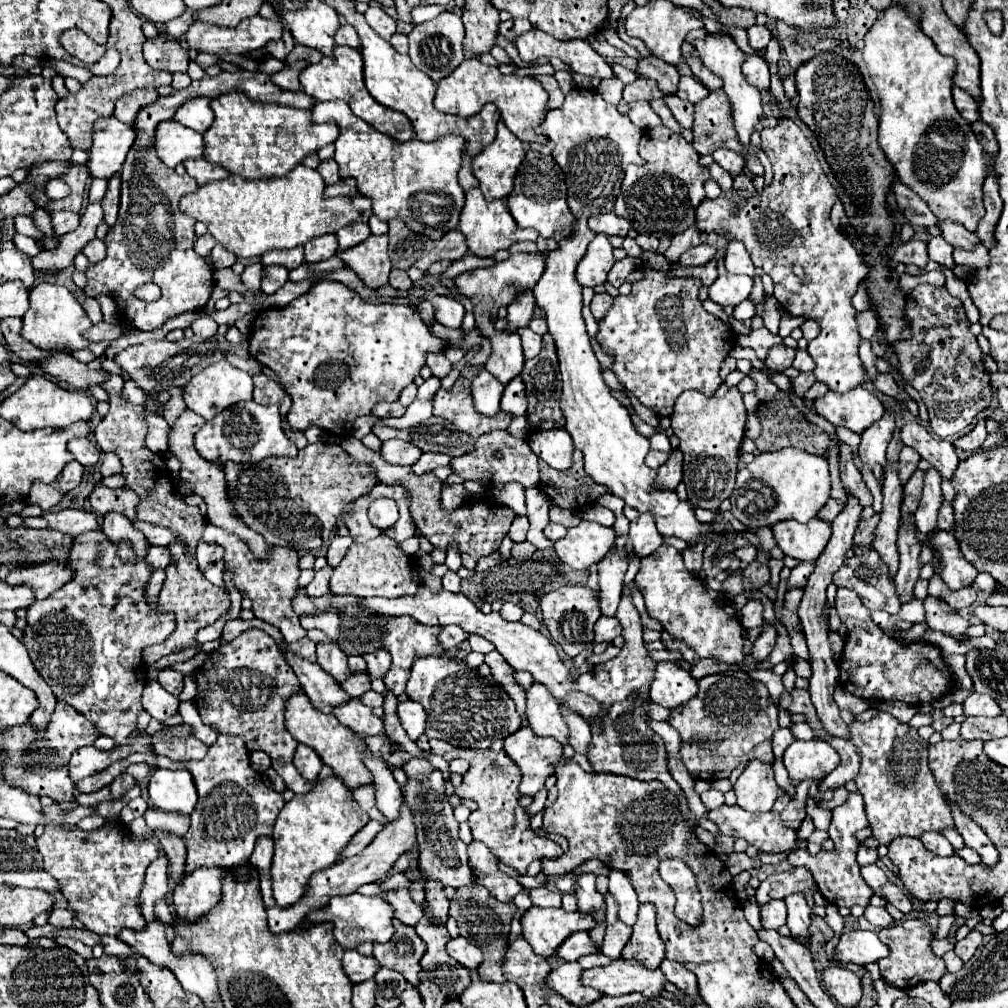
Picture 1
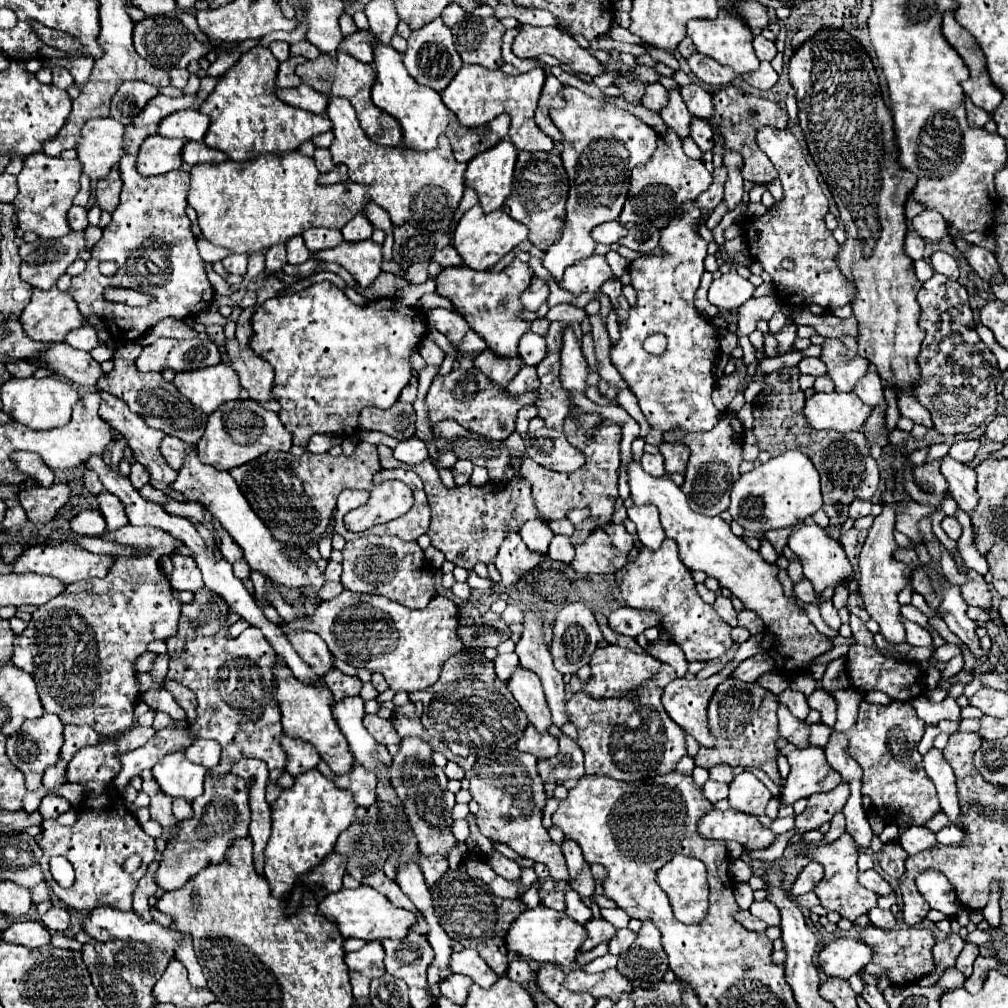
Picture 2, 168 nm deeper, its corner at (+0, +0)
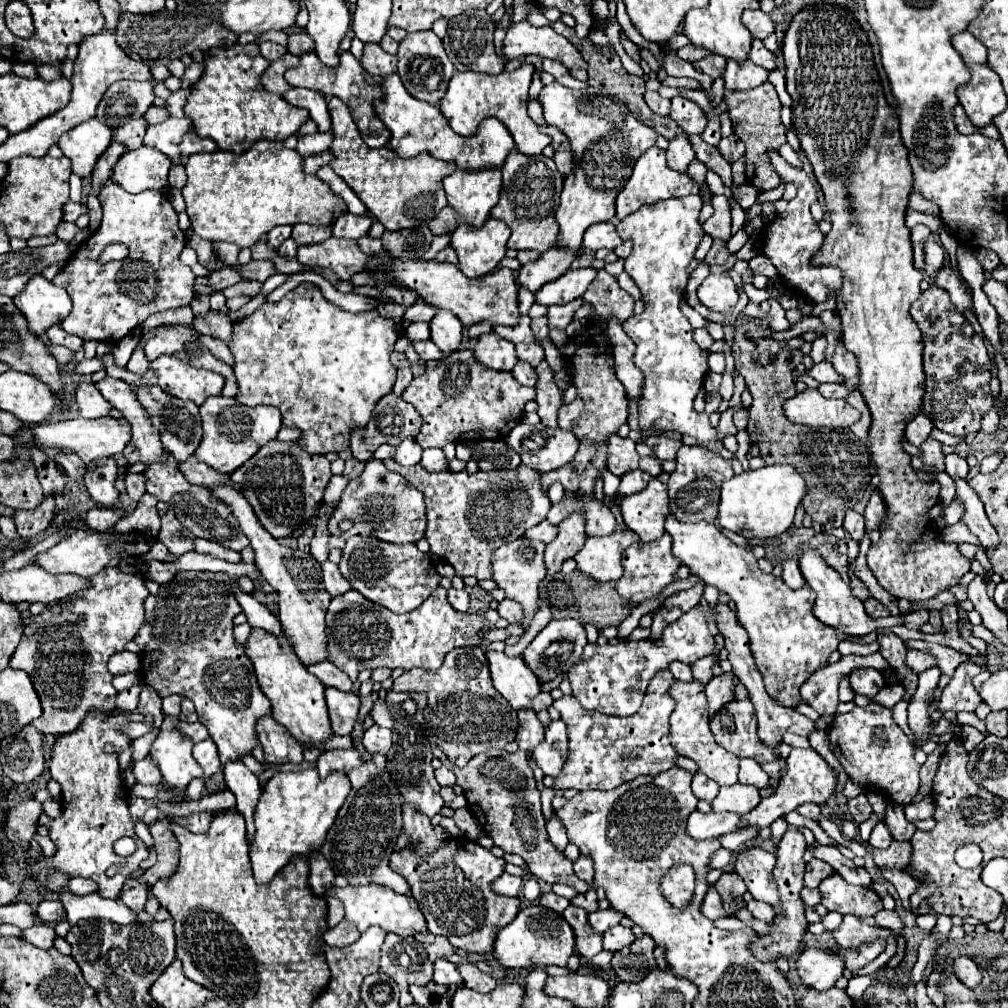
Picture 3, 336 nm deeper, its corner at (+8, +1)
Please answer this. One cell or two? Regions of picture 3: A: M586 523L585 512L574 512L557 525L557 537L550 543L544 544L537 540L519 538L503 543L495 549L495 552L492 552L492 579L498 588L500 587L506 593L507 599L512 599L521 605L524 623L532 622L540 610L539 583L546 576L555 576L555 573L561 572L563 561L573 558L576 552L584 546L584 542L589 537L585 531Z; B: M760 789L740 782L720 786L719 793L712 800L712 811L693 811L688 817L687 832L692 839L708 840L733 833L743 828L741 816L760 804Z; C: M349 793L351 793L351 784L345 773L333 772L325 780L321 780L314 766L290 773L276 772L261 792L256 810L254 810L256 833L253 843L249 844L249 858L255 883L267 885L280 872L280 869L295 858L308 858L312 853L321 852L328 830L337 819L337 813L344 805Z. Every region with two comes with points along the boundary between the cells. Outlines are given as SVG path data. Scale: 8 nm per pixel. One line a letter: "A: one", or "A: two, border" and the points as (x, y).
A: two, border (545, 544), (544, 564), (547, 575)
B: two, border (712, 810), (736, 812), (740, 816)
C: one

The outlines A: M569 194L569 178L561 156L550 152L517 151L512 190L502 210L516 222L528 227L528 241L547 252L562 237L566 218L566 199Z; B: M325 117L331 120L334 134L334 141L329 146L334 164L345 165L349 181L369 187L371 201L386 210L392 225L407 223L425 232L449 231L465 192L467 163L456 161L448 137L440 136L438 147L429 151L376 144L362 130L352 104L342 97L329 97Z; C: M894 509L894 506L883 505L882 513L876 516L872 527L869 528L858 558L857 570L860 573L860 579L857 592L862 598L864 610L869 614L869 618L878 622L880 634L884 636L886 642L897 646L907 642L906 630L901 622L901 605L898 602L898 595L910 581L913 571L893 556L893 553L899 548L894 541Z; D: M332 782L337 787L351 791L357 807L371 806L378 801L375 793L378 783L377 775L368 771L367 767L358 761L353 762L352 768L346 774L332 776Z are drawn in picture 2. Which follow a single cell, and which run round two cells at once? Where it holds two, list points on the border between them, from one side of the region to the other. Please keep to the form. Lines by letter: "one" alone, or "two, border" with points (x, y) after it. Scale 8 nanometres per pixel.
A: one
B: one
C: one
D: one

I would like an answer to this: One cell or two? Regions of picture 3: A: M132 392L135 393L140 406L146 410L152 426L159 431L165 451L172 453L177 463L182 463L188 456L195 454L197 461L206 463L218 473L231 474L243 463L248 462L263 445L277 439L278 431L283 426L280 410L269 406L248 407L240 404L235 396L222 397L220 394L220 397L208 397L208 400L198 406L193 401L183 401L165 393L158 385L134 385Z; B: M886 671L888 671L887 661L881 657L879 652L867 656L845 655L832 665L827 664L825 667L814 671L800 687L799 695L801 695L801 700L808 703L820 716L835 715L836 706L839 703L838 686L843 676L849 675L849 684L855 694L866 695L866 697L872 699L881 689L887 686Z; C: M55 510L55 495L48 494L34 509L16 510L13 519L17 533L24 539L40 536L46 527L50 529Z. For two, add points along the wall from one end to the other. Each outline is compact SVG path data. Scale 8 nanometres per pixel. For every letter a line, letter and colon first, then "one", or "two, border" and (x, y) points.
A: two, border (200, 406), (198, 409), (202, 434), (195, 453)
B: two, border (884, 673), (872, 666), (859, 666), (855, 667), (848, 674)
C: one

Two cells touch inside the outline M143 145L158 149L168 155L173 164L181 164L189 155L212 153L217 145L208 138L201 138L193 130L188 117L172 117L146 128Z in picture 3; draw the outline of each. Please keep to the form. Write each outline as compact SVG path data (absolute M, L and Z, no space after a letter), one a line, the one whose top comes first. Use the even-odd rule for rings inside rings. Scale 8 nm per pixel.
M172 117L150 125L146 128L143 137L143 145L158 149L161 153L168 155L173 164L181 164L181 153L179 143L183 135L193 130L192 120L188 117Z
M192 130L183 135L183 139L179 143L179 148L181 160L185 161L189 155L196 153L212 153L216 151L217 145L214 141L211 141L211 139L199 137L199 135Z

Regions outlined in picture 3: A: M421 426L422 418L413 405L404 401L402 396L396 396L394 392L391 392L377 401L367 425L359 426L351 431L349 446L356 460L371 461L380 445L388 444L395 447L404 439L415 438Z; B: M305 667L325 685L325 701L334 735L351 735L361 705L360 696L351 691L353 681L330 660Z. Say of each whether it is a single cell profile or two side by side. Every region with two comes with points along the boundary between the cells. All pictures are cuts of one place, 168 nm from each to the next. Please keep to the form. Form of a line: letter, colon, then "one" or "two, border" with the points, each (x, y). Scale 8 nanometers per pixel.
A: one
B: two, border (325, 688), (333, 686), (345, 691), (351, 691)

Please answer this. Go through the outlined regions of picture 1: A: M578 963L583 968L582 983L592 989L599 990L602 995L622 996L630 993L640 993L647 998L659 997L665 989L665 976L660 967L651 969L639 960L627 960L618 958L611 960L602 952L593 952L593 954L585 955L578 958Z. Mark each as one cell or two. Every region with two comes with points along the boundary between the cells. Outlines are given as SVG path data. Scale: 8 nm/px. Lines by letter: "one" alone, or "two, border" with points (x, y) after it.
A: two, border (611, 960), (603, 965), (595, 965), (583, 969)

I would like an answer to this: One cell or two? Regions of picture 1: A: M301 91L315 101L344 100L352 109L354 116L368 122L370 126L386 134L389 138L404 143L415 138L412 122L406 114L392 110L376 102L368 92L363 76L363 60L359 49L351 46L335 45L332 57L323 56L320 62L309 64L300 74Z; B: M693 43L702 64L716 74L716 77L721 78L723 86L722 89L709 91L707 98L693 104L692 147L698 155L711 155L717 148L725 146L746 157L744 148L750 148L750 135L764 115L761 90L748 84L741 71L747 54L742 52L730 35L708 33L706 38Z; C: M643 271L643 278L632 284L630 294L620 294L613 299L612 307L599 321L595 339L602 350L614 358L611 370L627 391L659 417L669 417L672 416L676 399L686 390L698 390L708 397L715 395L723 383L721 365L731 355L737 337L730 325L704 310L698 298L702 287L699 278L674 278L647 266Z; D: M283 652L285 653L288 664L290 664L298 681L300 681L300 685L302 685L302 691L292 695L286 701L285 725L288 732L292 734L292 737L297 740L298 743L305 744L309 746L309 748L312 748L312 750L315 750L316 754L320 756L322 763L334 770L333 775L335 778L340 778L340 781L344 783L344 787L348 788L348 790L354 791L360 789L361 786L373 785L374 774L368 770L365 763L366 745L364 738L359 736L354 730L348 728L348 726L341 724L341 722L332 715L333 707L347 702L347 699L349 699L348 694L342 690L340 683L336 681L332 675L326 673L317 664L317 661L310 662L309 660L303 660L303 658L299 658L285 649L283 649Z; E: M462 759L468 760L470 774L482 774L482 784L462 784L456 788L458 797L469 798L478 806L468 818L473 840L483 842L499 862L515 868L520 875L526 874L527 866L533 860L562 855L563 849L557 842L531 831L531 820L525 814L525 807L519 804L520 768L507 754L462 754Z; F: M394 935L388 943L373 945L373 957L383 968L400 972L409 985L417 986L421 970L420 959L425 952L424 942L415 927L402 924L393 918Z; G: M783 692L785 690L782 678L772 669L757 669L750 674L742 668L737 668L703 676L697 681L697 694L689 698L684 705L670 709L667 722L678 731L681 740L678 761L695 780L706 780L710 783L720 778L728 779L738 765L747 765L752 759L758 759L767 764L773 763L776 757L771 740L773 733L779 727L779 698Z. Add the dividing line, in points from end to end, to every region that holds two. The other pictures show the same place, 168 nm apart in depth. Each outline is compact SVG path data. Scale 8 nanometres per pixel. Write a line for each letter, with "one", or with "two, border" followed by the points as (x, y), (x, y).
A: one
B: two, border (722, 89), (728, 100), (728, 108), (737, 140), (743, 148)
C: one
D: two, border (302, 690), (316, 709), (331, 713)
E: one
F: one
G: two, border (751, 674), (765, 686), (771, 699), (778, 705)

